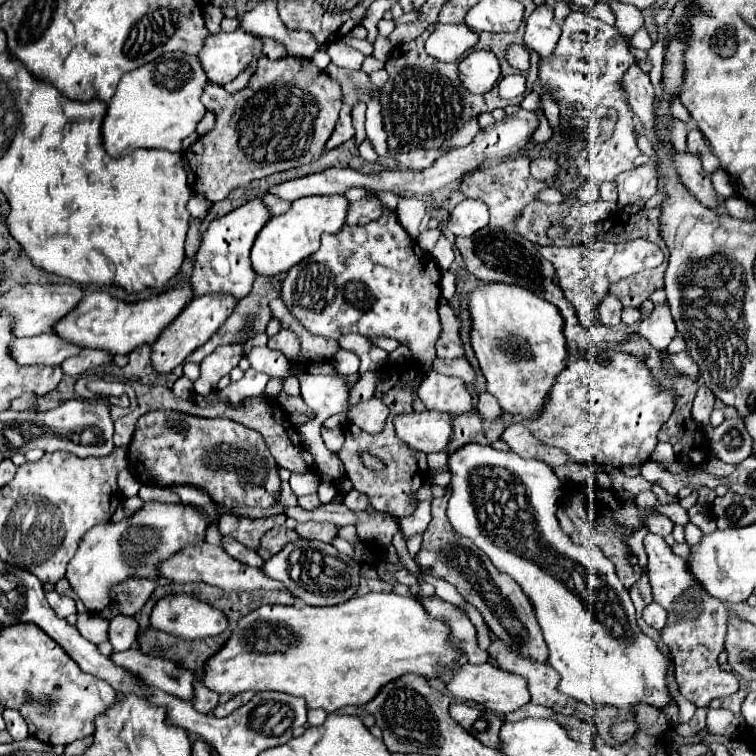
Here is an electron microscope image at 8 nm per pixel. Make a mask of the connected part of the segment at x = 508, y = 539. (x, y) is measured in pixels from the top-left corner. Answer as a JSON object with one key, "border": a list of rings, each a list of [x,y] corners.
{"border":[[[468,444],[468,446],[462,446],[460,450],[448,454],[448,470],[452,474],[452,482],[450,482],[450,488],[452,488],[452,496],[448,500],[448,520],[452,524],[452,528],[456,530],[456,534],[472,540],[480,550],[484,550],[484,554],[492,560],[492,564],[496,566],[496,570],[500,570],[502,574],[508,574],[510,578],[516,580],[516,584],[524,590],[524,594],[528,596],[528,600],[532,602],[534,606],[534,614],[536,614],[536,620],[544,632],[544,640],[548,644],[548,650],[550,650],[550,656],[548,656],[548,664],[560,674],[560,684],[558,688],[584,702],[584,704],[590,704],[590,702],[608,702],[608,704],[614,704],[620,708],[620,716],[618,716],[618,724],[612,726],[612,736],[616,740],[626,740],[634,734],[636,730],[636,724],[632,722],[632,714],[630,714],[630,706],[638,700],[644,700],[652,706],[656,706],[658,710],[662,710],[672,698],[666,690],[666,670],[668,670],[668,658],[658,650],[658,646],[654,644],[654,640],[650,640],[646,634],[642,634],[642,630],[638,628],[636,624],[636,614],[634,614],[634,606],[632,606],[632,600],[628,596],[628,590],[620,584],[618,576],[616,576],[616,570],[614,570],[614,564],[602,554],[602,550],[598,548],[584,548],[584,546],[578,546],[578,544],[572,544],[570,536],[562,532],[558,520],[556,520],[556,510],[560,508],[560,500],[562,500],[562,482],[558,480],[556,472],[546,466],[546,462],[540,462],[540,460],[526,460],[526,458],[520,458],[518,454],[514,452],[504,452],[504,450],[496,450],[492,446],[482,446],[482,444]]]}

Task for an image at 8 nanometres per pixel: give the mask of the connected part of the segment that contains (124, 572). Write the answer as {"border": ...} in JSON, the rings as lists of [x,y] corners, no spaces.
{"border":[[[146,502],[138,512],[122,522],[98,524],[82,538],[80,548],[68,564],[66,578],[72,584],[78,598],[84,602],[88,612],[102,612],[110,602],[110,592],[130,580],[146,578],[152,582],[160,580],[158,566],[178,550],[204,542],[208,522],[194,506],[184,504],[162,504]]]}

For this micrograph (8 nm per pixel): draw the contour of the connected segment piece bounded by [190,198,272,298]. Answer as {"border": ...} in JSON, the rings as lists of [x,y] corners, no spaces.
{"border":[[[256,198],[232,210],[230,214],[210,222],[206,234],[202,236],[202,244],[196,254],[194,272],[190,278],[196,296],[204,296],[210,292],[224,292],[224,294],[234,294],[236,298],[244,298],[250,292],[252,282],[256,278],[256,272],[250,266],[250,250],[256,240],[256,234],[270,218],[272,214],[266,208],[266,204],[260,198]]]}

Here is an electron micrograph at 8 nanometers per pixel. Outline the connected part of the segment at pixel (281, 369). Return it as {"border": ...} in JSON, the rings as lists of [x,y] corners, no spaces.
{"border":[[[268,346],[254,348],[248,354],[248,360],[250,360],[250,364],[252,364],[254,370],[264,372],[268,376],[276,376],[276,378],[288,378],[290,370],[292,370],[290,360],[284,358],[284,354],[280,354],[276,350],[270,350]]]}

